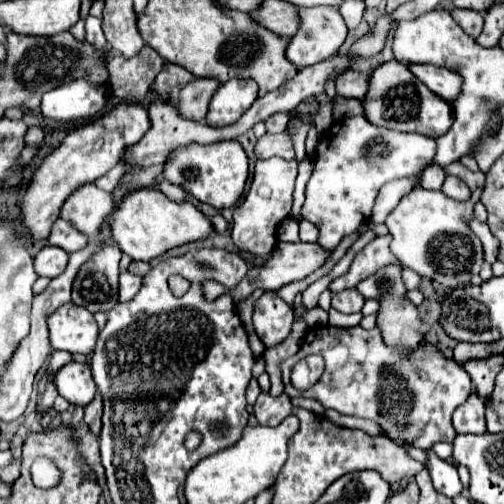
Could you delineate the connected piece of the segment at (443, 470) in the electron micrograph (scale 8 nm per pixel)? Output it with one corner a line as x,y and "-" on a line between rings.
429,456
429,474
433,480
433,486
439,494
447,496
447,498
455,498
457,494
461,494
463,484
459,480
457,468
437,456

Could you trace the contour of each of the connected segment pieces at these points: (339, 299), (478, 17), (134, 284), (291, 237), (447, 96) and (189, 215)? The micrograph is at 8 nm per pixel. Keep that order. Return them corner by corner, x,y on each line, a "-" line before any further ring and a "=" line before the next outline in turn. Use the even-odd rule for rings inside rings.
347,288
341,292
335,292
331,298
331,308
343,312
343,314
353,314
353,312
361,312
365,304
365,298
355,290
355,288
=
455,8
451,12
453,20
459,22
459,26
473,38
477,38
483,30
483,14
481,12
475,12
475,10
461,10
461,8
=
129,272
121,274
121,278
119,278
119,300
121,302
131,300
139,292
139,288
141,288
141,276
133,276
=
283,220
277,228
277,238
281,242
297,242
299,240
299,224
295,220
=
409,64
409,70
437,96
443,100
453,100
461,88
461,76
451,70
437,68
431,64
=
143,188
137,190
137,194
129,194
129,198
125,198
125,202
121,202
121,206
109,214
107,222
113,230
113,240
117,246
133,260
143,262
151,262
153,258
183,244
205,240
213,232
211,222
191,202
171,202
157,188

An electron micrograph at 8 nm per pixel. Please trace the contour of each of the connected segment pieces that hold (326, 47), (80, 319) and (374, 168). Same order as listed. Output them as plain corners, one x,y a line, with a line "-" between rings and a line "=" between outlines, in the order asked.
299,6
297,12
299,12
299,30
293,38
289,38
289,44
285,50
285,56
289,58
289,62
305,68
335,56
347,36
347,26
339,14
339,8
337,6
313,6
313,8
=
73,302
59,306
49,318
49,342
53,350
67,350
71,354
91,354
97,342
99,328
91,312
=
351,116
335,122
323,136
315,154
315,168
307,182
303,218
317,226
319,244
333,250
345,236
353,234
361,222
371,216
379,188
397,178
419,178
433,162
437,142
423,134
401,134
381,130
363,116

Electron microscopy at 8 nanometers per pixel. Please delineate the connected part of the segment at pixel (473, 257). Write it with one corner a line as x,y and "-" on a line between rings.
415,186
401,198
385,220
393,236
391,252
403,266
415,270
419,276
427,276
449,288
467,286
471,284
471,274
479,274
483,262
481,242
467,228
469,218
473,218
473,200
457,202
447,198
443,192

